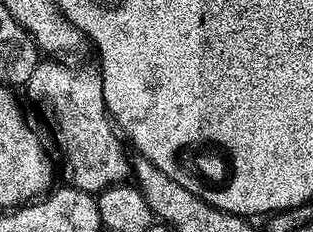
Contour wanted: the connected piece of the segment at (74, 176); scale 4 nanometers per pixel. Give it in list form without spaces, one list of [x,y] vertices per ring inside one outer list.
[[[41,60],[37,64],[37,68],[33,68],[33,72],[29,75],[29,77],[25,80],[25,91],[27,90],[27,94],[32,98],[35,102],[40,102],[43,105],[43,116],[44,118],[51,123],[51,128],[53,130],[53,136],[55,138],[56,144],[59,146],[59,150],[61,152],[61,158],[63,160],[63,166],[61,162],[61,170],[65,172],[65,179],[68,182],[68,185],[74,187],[77,190],[85,191],[87,194],[95,196],[98,195],[99,192],[103,190],[107,190],[112,184],[117,184],[122,181],[122,174],[130,173],[131,164],[128,158],[125,156],[125,150],[119,140],[120,135],[118,131],[115,129],[114,123],[110,118],[110,115],[107,113],[107,106],[103,102],[103,80],[102,77],[98,73],[95,74],[78,74],[75,70],[70,70],[67,66],[62,66],[62,61],[59,60]]]

